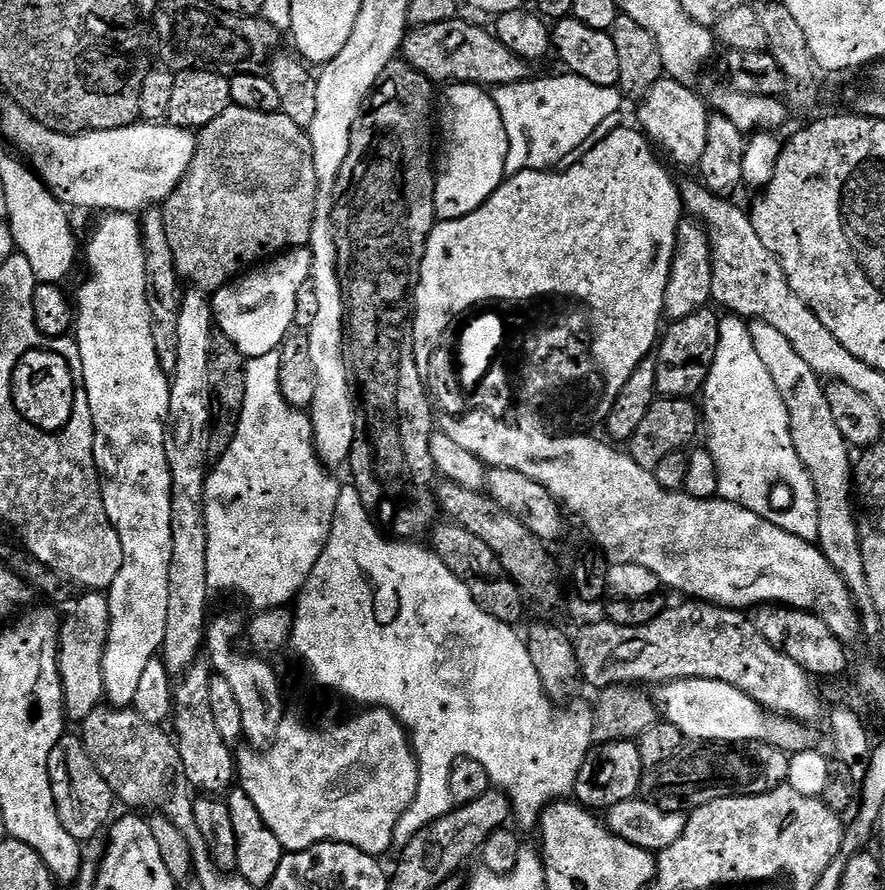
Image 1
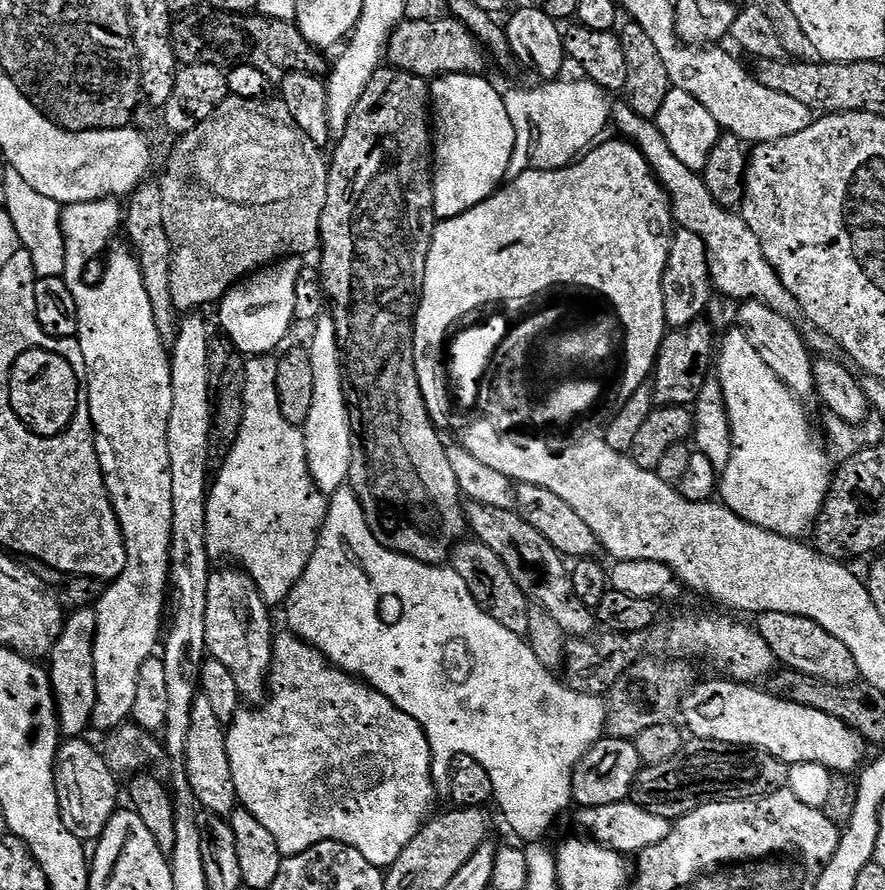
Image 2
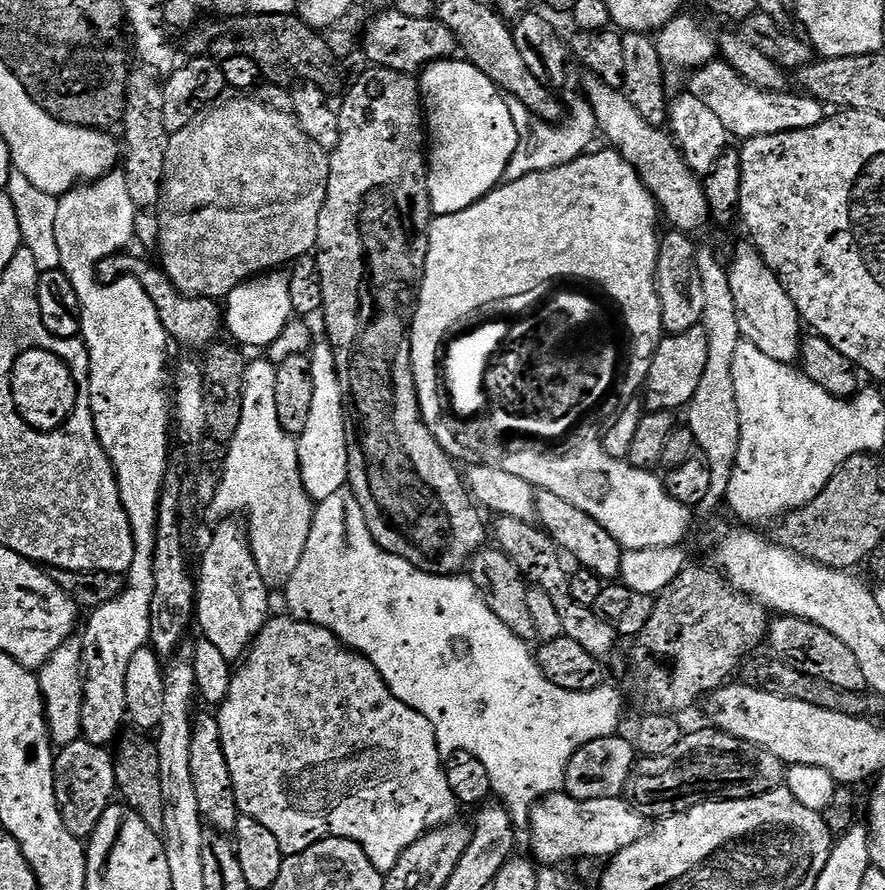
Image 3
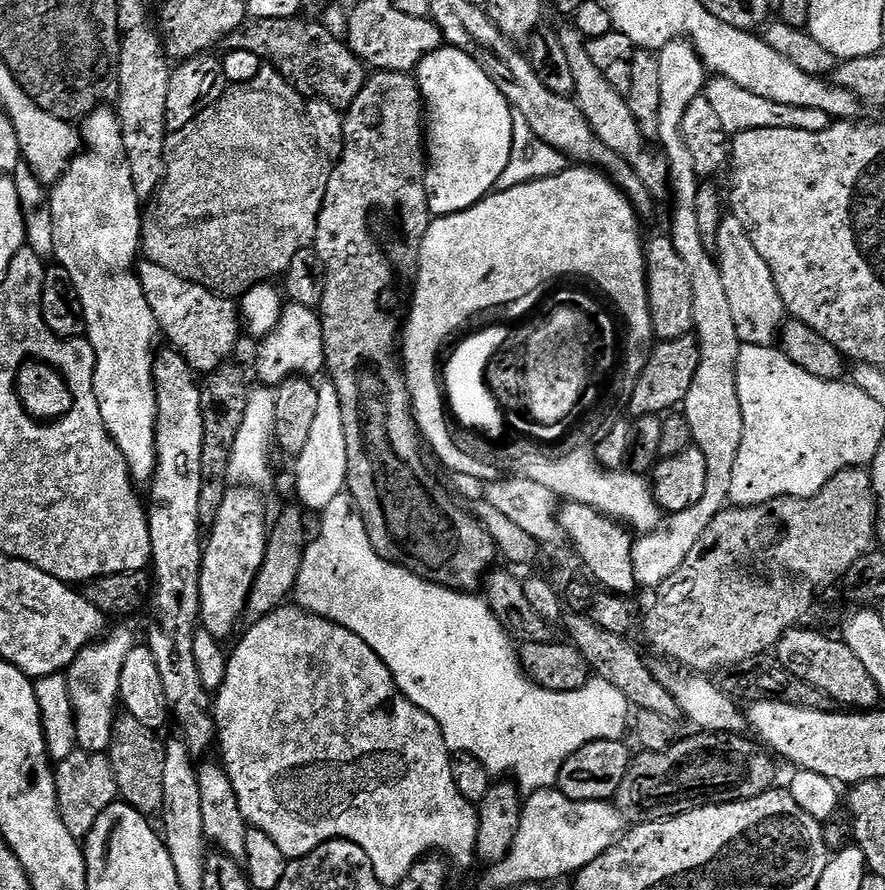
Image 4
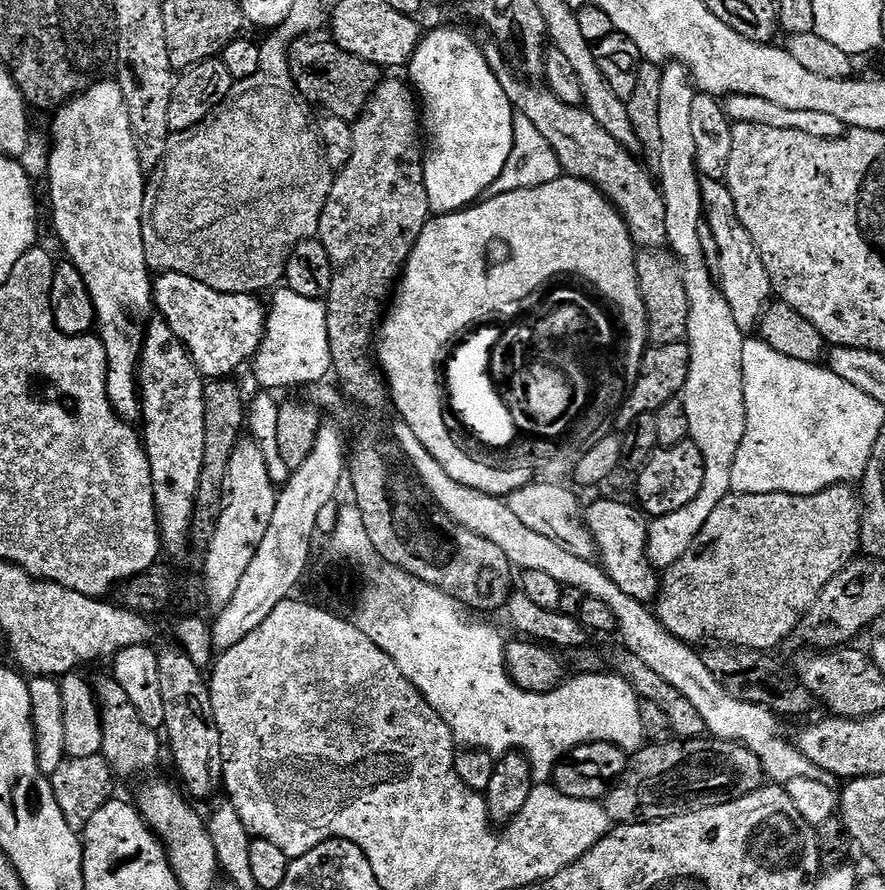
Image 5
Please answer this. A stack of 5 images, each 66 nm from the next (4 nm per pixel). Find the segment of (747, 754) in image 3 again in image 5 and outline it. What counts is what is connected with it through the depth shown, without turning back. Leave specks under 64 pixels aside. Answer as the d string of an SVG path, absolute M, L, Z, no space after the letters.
M676 738L667 744L649 743L640 751L631 753L626 770L616 779L602 803L613 825L652 824L655 820L683 816L689 810L713 808L726 802L734 802L738 798L746 798L746 794L754 794L758 789L765 787L765 784L766 777L762 770L762 762L758 762L758 754L754 754L746 746L735 744L732 740L715 738Z

